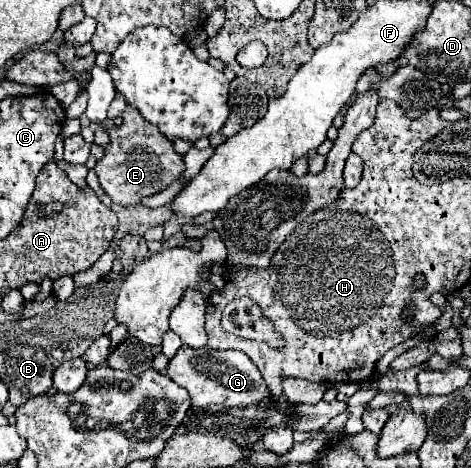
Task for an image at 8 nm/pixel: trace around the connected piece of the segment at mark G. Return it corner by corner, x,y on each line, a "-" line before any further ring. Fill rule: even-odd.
182,346
176,356
170,360
166,374
188,390
192,398
192,406
206,404
224,404
224,406
262,406
278,408
278,400
272,398
270,390
266,390
266,382
262,382
262,374
252,364
252,360
238,350
212,350
208,346
196,350
190,346

